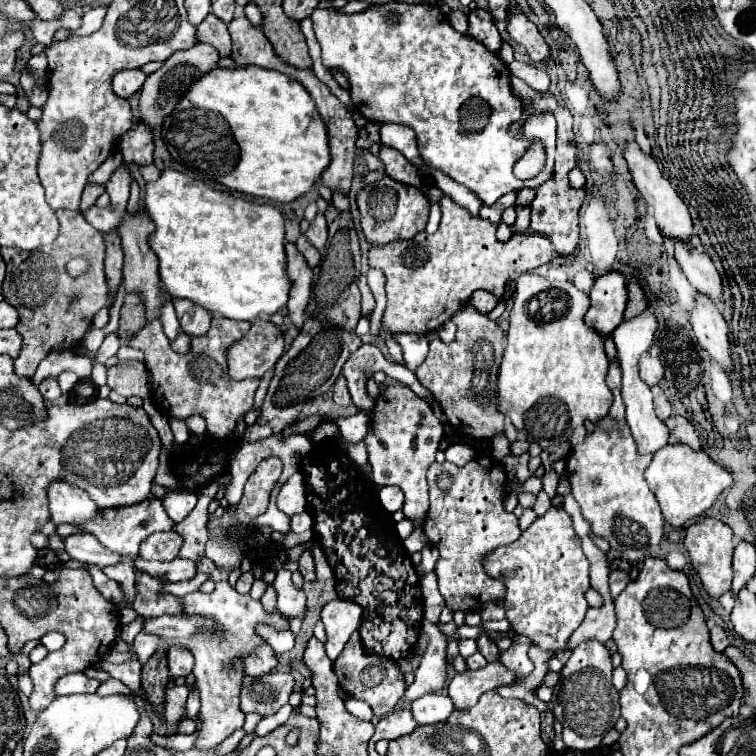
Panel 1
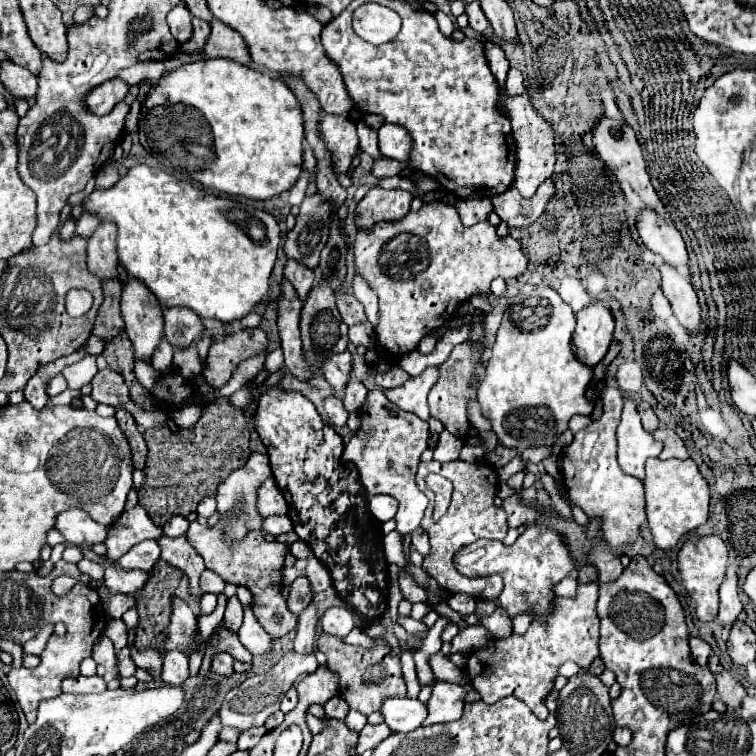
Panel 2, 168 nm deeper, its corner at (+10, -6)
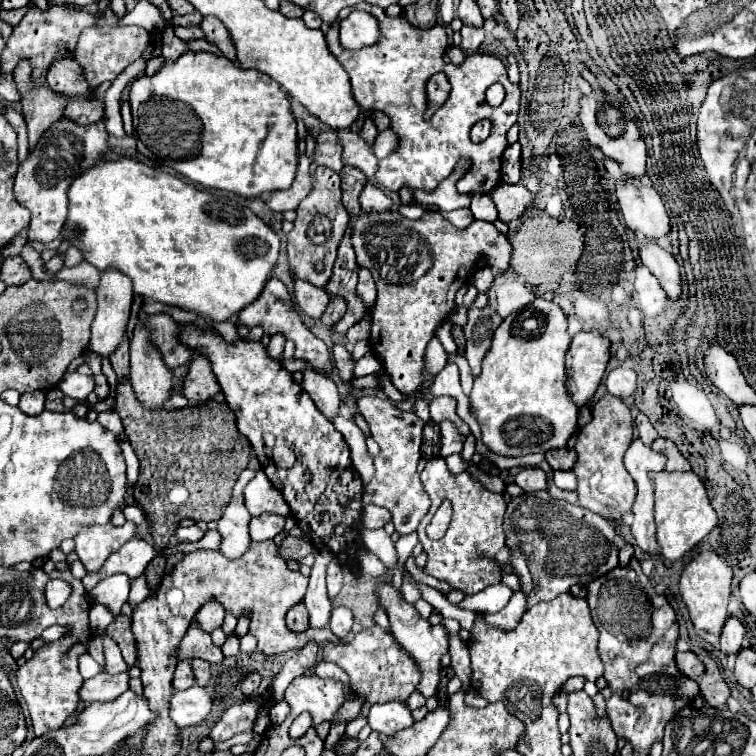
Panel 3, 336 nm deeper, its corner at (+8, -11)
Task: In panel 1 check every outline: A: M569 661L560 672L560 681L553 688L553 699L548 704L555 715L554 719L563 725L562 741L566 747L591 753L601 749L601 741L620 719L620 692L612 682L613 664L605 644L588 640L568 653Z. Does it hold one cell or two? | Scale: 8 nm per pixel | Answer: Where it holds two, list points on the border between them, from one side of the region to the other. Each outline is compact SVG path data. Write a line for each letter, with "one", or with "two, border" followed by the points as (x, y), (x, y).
A: one

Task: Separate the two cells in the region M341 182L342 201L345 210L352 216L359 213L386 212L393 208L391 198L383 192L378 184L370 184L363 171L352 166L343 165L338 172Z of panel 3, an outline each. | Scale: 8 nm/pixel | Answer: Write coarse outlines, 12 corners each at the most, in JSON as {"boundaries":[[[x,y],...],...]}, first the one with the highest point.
{"boundaries":[[[352,166],[338,172],[342,201],[352,216],[362,213],[359,194],[368,176]],[[365,184],[359,194],[362,213],[386,212],[391,198],[378,184]]]}

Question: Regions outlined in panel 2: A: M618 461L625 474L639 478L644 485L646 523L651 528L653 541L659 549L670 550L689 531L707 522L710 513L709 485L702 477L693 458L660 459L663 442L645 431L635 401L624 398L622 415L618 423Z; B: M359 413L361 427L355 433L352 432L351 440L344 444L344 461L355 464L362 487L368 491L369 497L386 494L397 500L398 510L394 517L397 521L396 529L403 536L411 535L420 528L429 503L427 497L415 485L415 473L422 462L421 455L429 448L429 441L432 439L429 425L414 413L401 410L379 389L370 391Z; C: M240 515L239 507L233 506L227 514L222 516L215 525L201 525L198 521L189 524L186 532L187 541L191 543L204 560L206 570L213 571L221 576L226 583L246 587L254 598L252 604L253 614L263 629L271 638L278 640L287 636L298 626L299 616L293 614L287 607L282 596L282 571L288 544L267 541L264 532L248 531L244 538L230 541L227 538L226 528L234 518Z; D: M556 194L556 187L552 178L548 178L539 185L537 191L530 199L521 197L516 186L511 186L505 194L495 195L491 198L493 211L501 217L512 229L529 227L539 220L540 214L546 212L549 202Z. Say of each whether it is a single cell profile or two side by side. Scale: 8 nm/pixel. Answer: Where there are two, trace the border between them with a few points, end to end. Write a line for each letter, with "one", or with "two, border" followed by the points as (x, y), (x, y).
A: two, border (657, 457), (650, 456), (645, 461), (642, 480)
B: one
C: one
D: one

